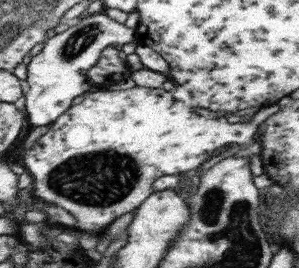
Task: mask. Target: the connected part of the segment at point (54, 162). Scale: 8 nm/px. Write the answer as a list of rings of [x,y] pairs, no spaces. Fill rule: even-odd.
[[[105,88],[87,92],[83,100],[71,105],[37,138],[25,152],[23,167],[32,180],[32,196],[63,208],[75,218],[75,233],[101,233],[116,218],[132,212],[152,192],[151,182],[159,176],[188,176],[201,162],[231,144],[247,147],[259,123],[275,112],[274,107],[260,109],[245,123],[230,124],[225,117],[215,120],[201,118],[195,108],[171,100],[171,94],[161,88],[129,88],[109,91]]]

